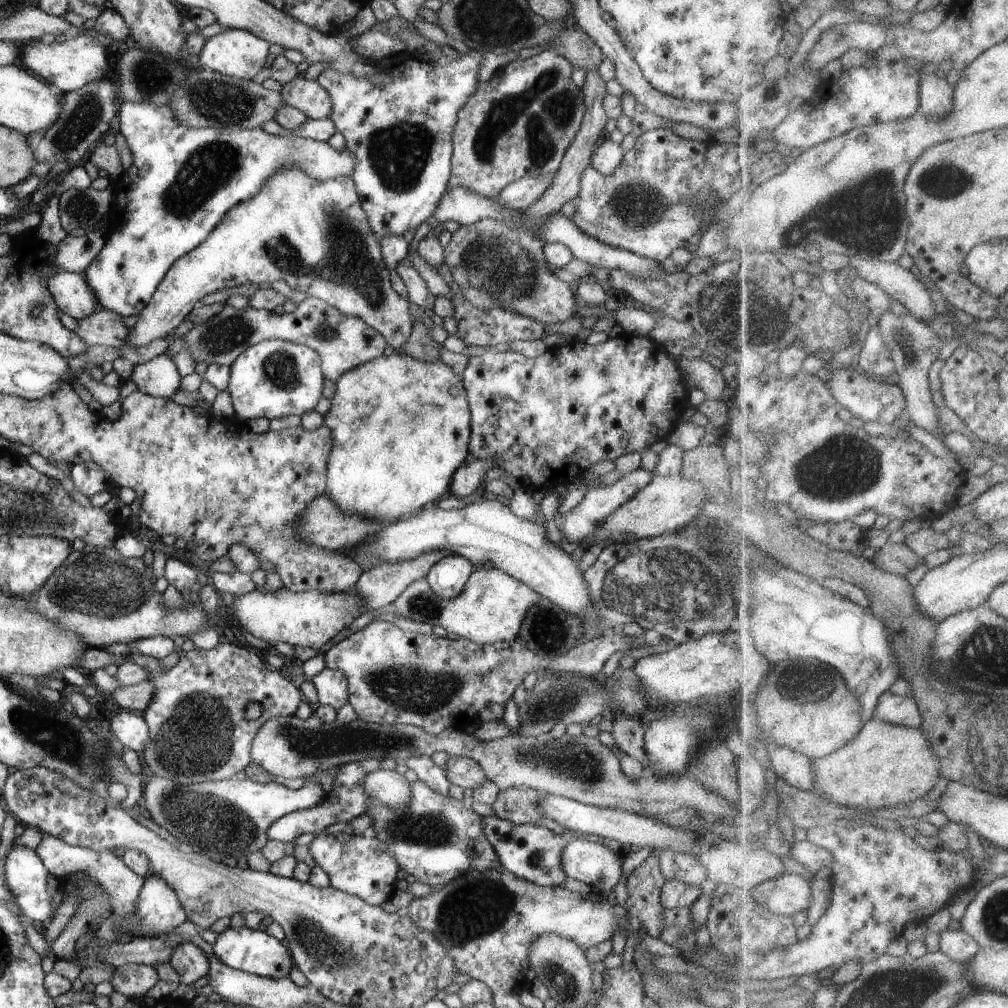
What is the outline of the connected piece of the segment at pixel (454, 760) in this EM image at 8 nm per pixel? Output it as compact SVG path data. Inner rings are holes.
M451 757L444 768L451 784L456 784L464 790L466 788L474 790L487 780L484 770L474 760L466 757Z

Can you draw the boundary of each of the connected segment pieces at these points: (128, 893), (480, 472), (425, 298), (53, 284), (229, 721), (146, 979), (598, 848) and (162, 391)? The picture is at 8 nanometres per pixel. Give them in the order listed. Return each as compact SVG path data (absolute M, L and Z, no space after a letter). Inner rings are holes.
M44 835L34 852L38 854L48 872L57 878L66 878L77 872L85 872L90 878L94 878L102 886L104 892L110 896L112 915L116 918L115 920L130 920L134 916L136 901L146 877L140 878L134 874L114 850L96 852L92 848L76 846L76 844L72 846L56 836Z
M495 458L486 460L469 459L458 470L454 471L452 480L450 480L448 495L460 499L470 496L482 484L487 470L495 465Z
M404 258L398 266L394 267L394 271L400 276L402 280L401 290L410 299L410 302L414 302L421 309L432 309L436 297L428 290L426 282L422 280L422 276L414 269L410 260Z
M63 271L48 276L48 290L59 311L77 321L88 318L98 308L98 300L82 274Z
M221 643L210 650L196 647L191 651L179 652L178 662L173 667L163 667L155 658L132 651L126 655L128 662L148 670L148 680L154 686L150 704L141 713L148 724L148 744L144 748L146 765L156 776L174 780L176 784L202 784L206 781L219 781L235 777L240 770L245 770L251 763L250 751L252 742L262 724L272 718L289 717L295 714L303 701L300 689L287 680L279 669L270 667L260 656L250 650L250 646L235 646ZM252 702L260 702L264 711L256 720L246 720L246 706Z
M128 963L116 967L109 981L116 992L134 1002L147 995L158 979L158 972L153 966Z
M570 838L562 850L562 868L566 876L588 884L602 895L622 879L624 857L603 844Z
M162 353L147 362L134 364L130 380L144 394L170 399L180 390L182 376L174 361Z

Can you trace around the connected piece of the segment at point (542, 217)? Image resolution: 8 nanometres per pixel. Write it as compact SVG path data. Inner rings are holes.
M590 70L590 72L586 73L586 82L582 89L584 106L586 106L582 126L580 126L578 134L574 136L572 144L568 146L564 153L556 180L540 196L540 200L536 200L536 204L532 204L530 208L525 208L522 218L518 218L514 222L498 222L497 220L484 219L471 225L460 225L458 230L451 234L451 240L448 245L443 248L444 262L451 269L452 276L456 284L460 286L462 295L470 304L474 304L478 308L486 309L492 308L493 305L499 305L500 308L508 308L512 312L516 312L516 314L524 314L524 316L528 316L545 326L565 322L578 312L576 294L572 292L570 285L550 272L550 268L546 264L547 260L544 258L544 252L542 252L545 242L542 242L536 236L536 230L542 224L546 224L556 212L560 212L560 208L568 200L576 199L580 194L582 172L591 165L592 154L595 150L594 146L596 146L598 138L604 134L604 125L609 120L602 107L602 100L607 94L606 87L597 70Z

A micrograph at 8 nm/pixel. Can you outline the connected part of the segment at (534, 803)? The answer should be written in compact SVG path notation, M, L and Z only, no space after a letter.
M508 788L499 791L496 802L492 804L497 817L509 820L517 825L531 824L535 825L540 819L546 818L546 814L542 812L542 800L546 800L546 793L537 791L536 789L528 788Z

